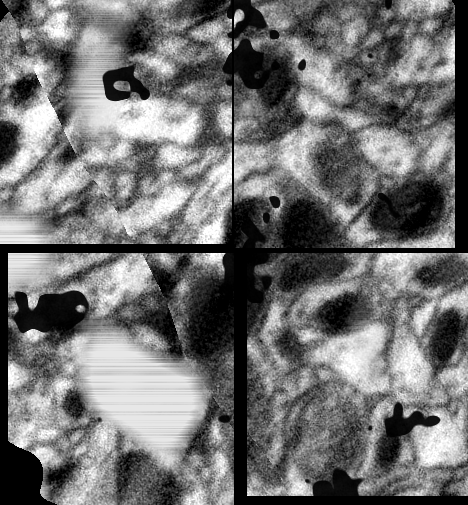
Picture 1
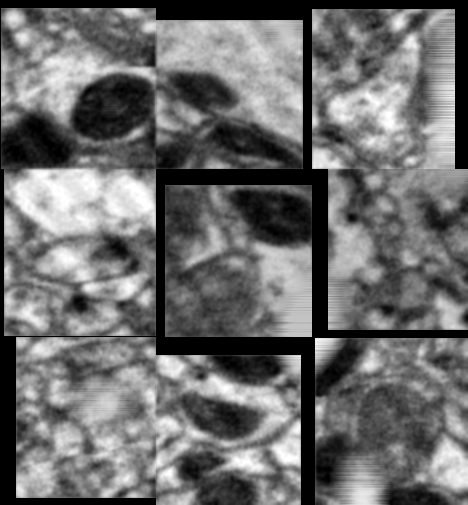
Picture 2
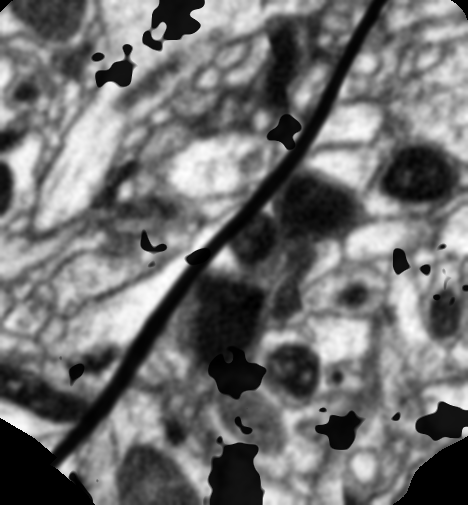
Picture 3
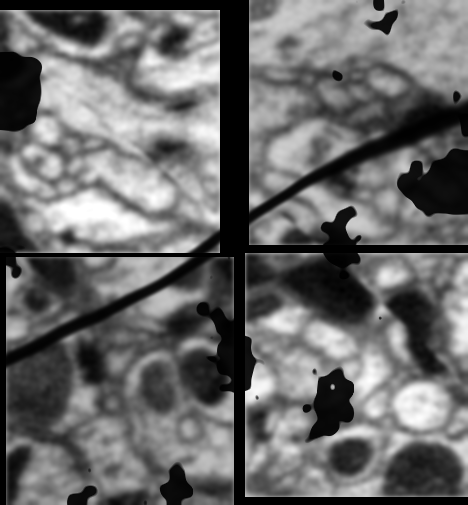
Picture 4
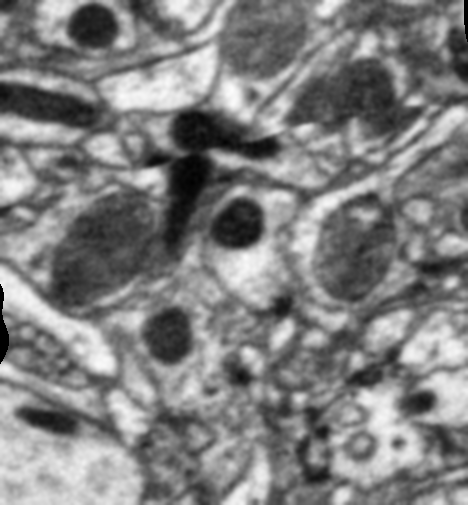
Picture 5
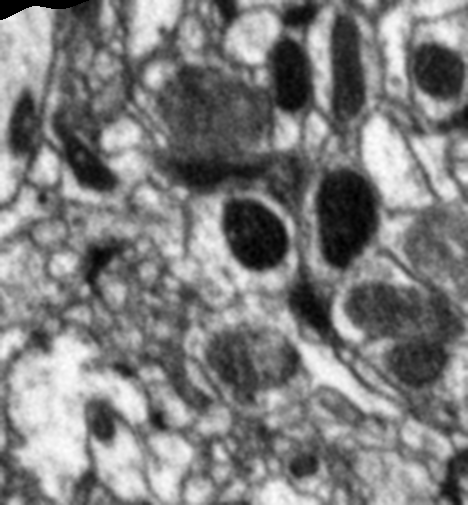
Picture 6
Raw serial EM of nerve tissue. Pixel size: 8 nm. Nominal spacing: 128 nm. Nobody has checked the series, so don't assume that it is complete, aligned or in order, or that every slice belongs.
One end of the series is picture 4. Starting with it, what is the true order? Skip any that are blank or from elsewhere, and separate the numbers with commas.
4, 3, 1, 2, 6, 5

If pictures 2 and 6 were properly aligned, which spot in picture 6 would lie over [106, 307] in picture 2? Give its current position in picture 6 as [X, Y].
[147, 393]

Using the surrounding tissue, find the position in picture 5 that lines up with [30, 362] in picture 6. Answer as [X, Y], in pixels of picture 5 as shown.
[318, 471]

